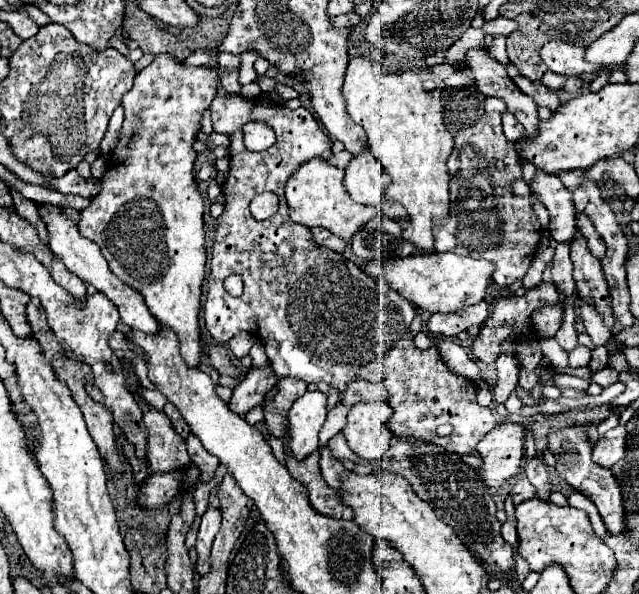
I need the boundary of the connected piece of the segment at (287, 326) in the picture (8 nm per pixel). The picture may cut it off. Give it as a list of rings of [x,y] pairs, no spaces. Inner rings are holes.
[[[223,94],[211,102],[211,116],[213,116],[213,130],[227,134],[231,138],[229,144],[229,172],[223,182],[223,196],[225,196],[225,210],[217,218],[215,228],[215,242],[211,254],[211,272],[209,272],[209,292],[207,292],[207,308],[205,320],[211,338],[219,344],[227,344],[237,332],[245,330],[259,338],[265,346],[267,358],[271,360],[273,374],[281,378],[297,378],[307,384],[311,382],[325,382],[345,392],[347,384],[353,380],[369,380],[369,382],[383,382],[389,392],[389,406],[393,408],[393,416],[389,420],[389,430],[395,438],[415,438],[429,444],[437,444],[455,454],[473,454],[477,456],[475,446],[483,436],[499,424],[499,418],[493,410],[483,408],[477,404],[477,386],[473,380],[457,376],[449,372],[445,362],[439,356],[437,348],[429,348],[425,352],[417,350],[411,344],[411,338],[397,338],[397,334],[409,334],[411,318],[415,318],[415,308],[401,298],[395,290],[371,280],[365,272],[359,270],[353,260],[347,260],[343,254],[317,246],[311,238],[311,230],[307,226],[295,224],[287,214],[287,200],[283,196],[285,180],[311,158],[329,158],[331,156],[331,138],[321,130],[315,116],[299,106],[297,110],[287,108],[285,104],[275,104],[269,98],[257,96],[257,100],[243,100],[239,94]],[[259,120],[269,124],[275,130],[275,144],[263,152],[249,152],[243,144],[243,124]],[[259,192],[275,192],[279,196],[279,210],[267,220],[255,220],[249,212],[249,202]],[[225,274],[239,274],[243,276],[245,290],[239,298],[229,296],[223,288],[221,276]],[[451,424],[453,432],[447,438],[437,436],[437,426]]]

